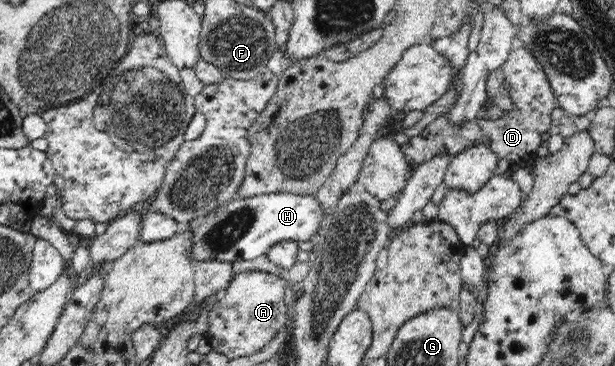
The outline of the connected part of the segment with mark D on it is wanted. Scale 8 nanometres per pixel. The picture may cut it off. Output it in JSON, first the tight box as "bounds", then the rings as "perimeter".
{"bounds":[401,48,558,169],"perimeter":[[[525,48],[511,51],[501,65],[499,88],[505,90],[515,104],[511,111],[505,111],[504,116],[497,120],[475,117],[465,123],[451,123],[445,115],[433,119],[421,135],[416,135],[407,145],[401,146],[408,167],[413,169],[445,151],[455,156],[473,145],[489,145],[499,159],[508,159],[512,163],[529,161],[542,143],[543,133],[554,130],[555,121],[551,118],[551,111],[558,107],[557,96],[553,93],[545,71],[531,53]]]}

